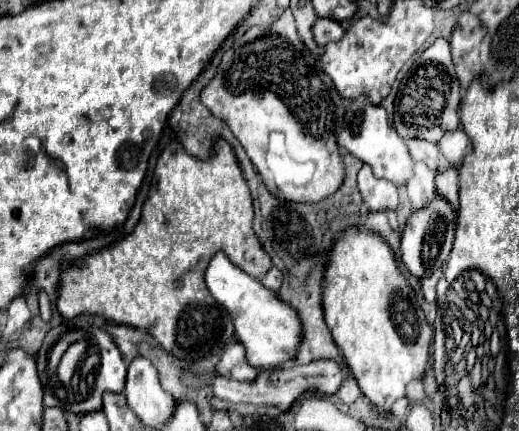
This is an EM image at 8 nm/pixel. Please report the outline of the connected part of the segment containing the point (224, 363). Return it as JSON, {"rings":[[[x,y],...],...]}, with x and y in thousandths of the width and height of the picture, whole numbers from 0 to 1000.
{"rings":[[[443,796],[420,842],[420,870],[451,884],[493,884],[497,856],[474,838],[474,810],[466,796]]]}

